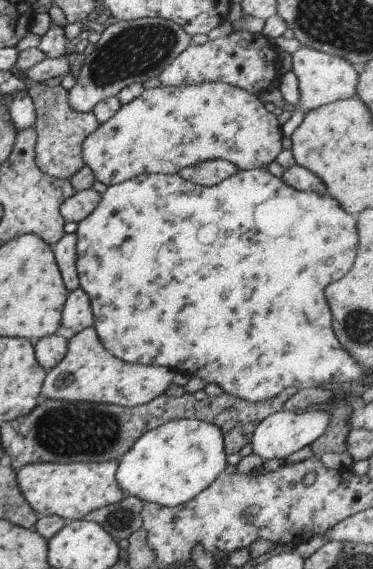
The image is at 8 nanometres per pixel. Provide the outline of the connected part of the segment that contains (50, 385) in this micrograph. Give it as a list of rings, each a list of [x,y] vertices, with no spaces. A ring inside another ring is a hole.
[[[84,328],[67,340],[63,360],[59,360],[51,370],[45,371],[39,396],[41,399],[61,402],[134,407],[145,404],[165,392],[173,376],[174,372],[170,368],[129,364],[111,356],[111,353],[103,350],[103,346],[99,344],[95,330]]]

